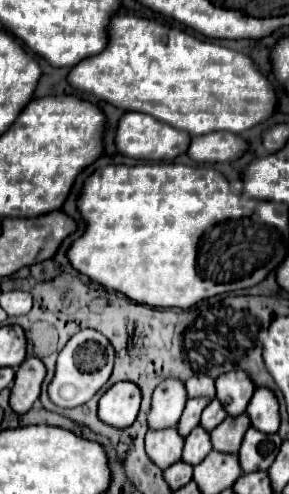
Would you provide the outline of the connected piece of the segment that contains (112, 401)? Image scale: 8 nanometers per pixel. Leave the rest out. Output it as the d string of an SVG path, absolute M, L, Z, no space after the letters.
M133 382L113 384L99 400L99 418L115 428L131 426L139 414L141 390Z

